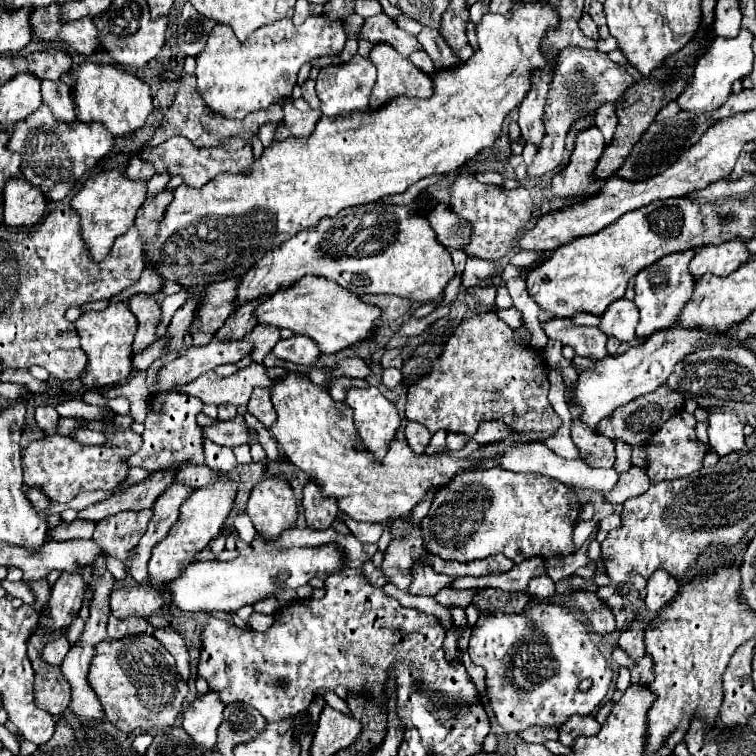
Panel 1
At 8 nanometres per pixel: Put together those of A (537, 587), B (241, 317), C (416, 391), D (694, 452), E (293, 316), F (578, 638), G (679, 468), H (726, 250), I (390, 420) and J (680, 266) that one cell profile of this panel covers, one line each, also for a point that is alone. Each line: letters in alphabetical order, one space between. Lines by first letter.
A
B
C
D G
E
F
H
I
J

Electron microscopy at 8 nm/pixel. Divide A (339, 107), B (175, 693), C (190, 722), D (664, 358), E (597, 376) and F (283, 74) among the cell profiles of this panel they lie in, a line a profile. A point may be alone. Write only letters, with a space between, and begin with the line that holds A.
A
B
C
D E
F

